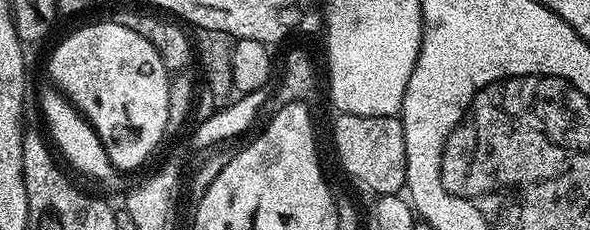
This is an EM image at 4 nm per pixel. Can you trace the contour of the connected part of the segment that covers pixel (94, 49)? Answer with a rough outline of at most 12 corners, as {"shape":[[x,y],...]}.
{"shape":[[126,22],[75,27],[51,81],[136,168],[165,125],[166,80]]}

